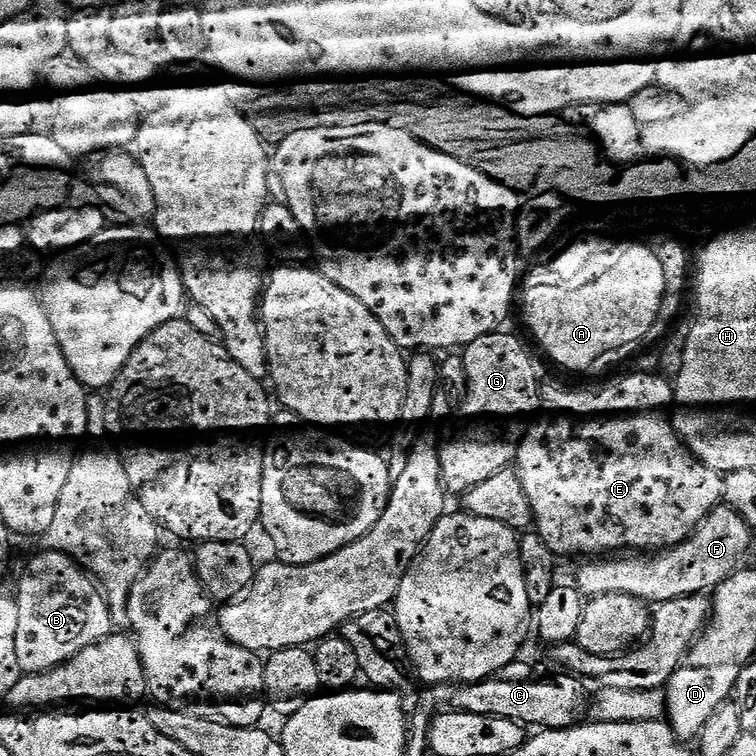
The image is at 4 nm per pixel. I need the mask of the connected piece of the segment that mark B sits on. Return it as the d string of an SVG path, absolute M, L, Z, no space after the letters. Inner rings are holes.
M59 550L46 552L37 560L36 569L21 582L14 599L18 606L18 638L14 638L14 650L23 675L50 672L113 635L109 597L73 557Z

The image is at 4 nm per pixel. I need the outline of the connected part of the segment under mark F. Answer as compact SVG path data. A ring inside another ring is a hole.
M721 506L715 508L692 536L677 548L665 550L648 559L596 558L591 562L584 562L574 584L588 598L626 594L653 605L683 596L708 594L723 580L741 571L743 564L740 563L747 558L748 551L752 548L752 536L753 529L748 527L747 522L734 509Z

